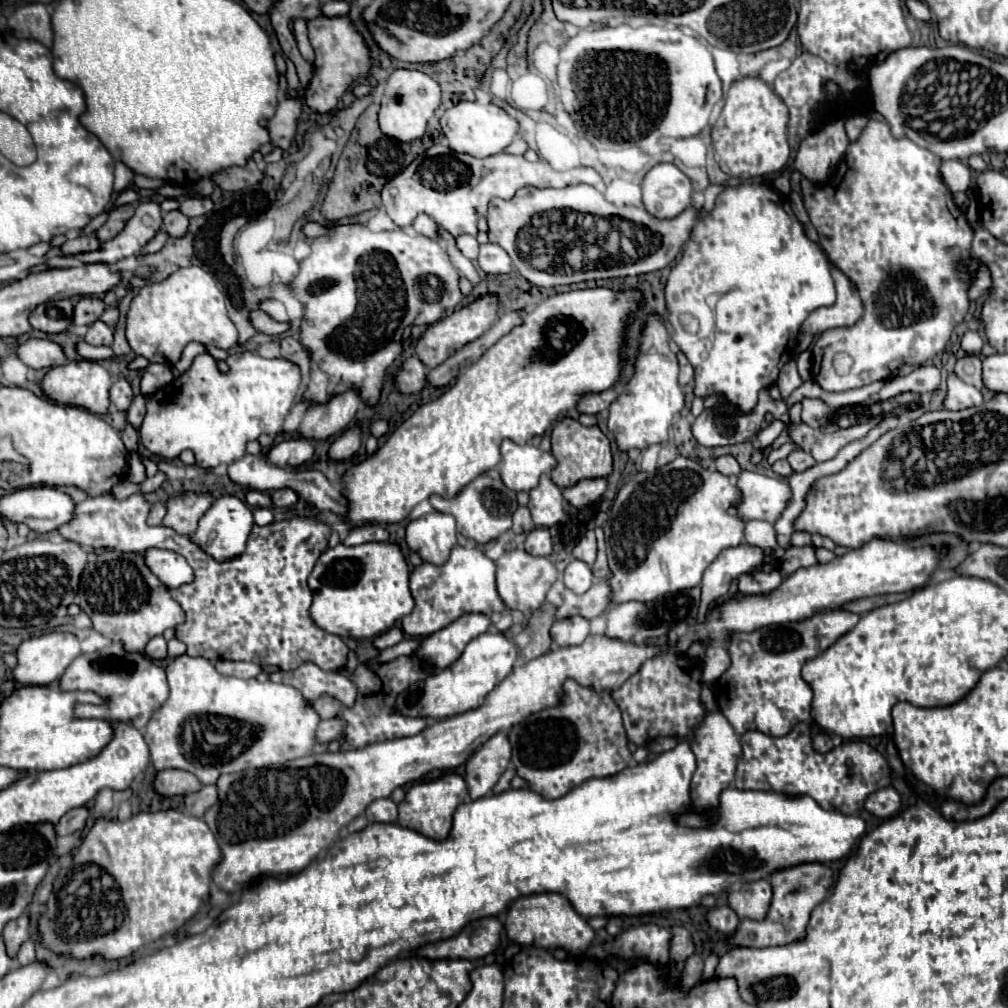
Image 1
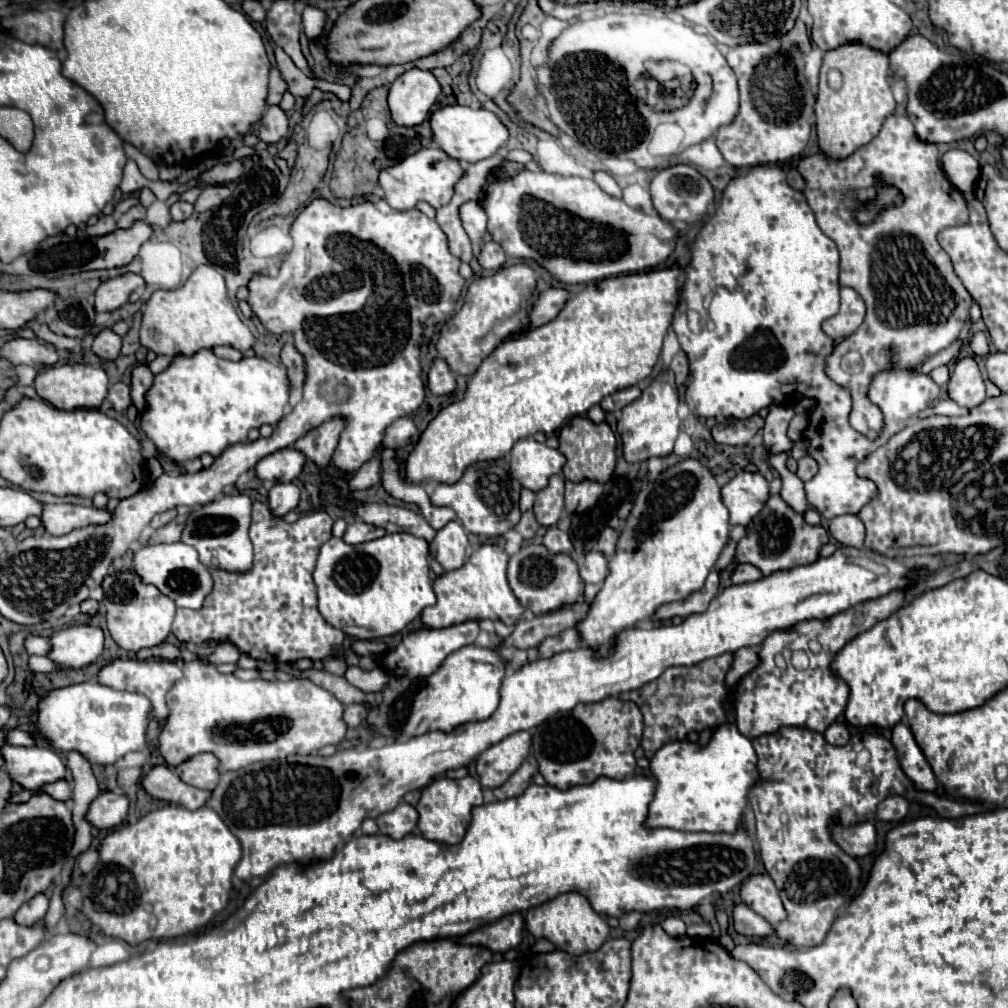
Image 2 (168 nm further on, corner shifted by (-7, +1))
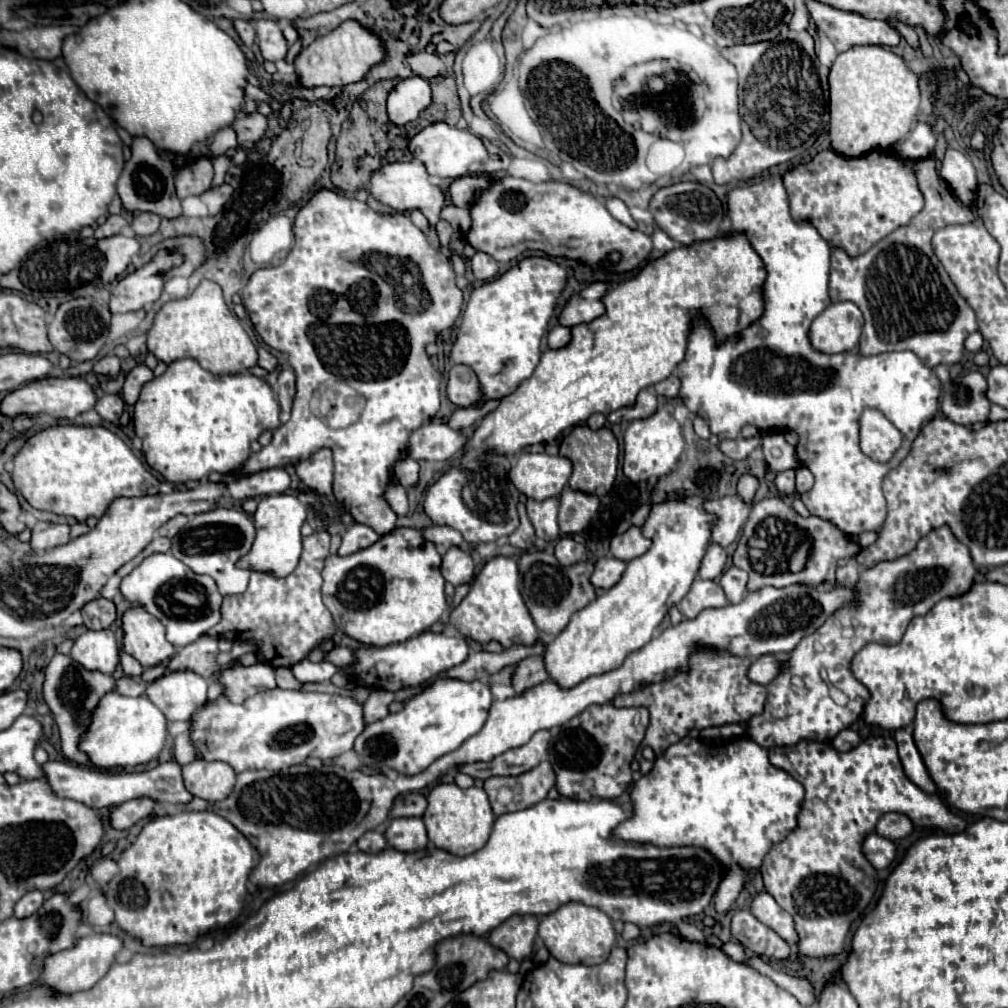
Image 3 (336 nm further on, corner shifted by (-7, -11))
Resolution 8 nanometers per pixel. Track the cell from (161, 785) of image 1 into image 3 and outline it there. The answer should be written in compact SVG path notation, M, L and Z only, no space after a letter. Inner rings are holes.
M193 760L183 766L183 782L187 792L207 802L225 800L235 784L235 772L225 762Z

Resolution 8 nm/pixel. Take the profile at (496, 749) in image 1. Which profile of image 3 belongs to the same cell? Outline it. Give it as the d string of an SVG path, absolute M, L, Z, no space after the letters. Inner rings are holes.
M537 732L527 744L507 750L505 754L497 756L487 764L467 764L461 772L469 774L471 778L487 780L491 776L519 776L537 766L541 760L547 758L547 740L549 732Z

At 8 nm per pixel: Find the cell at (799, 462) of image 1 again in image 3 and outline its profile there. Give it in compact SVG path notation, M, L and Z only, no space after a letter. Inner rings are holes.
M799 466L797 468L797 494L811 490L811 486L813 486L813 474L805 466Z

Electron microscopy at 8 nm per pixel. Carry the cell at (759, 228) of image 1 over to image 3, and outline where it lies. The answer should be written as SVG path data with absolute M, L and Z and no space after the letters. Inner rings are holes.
M771 176L771 178L763 178L759 182L753 182L753 184L747 184L747 186L739 186L739 188L733 188L727 196L727 216L731 220L731 226L727 228L727 234L745 234L751 248L759 254L759 258L763 260L765 264L765 270L767 270L767 278L765 278L765 284L763 284L763 314L759 320L755 320L751 326L747 326L745 330L741 330L737 336L729 336L727 340L723 342L717 342L717 336L715 336L715 330L713 326L709 324L709 320L705 316L695 316L693 322L691 322L691 330L689 330L689 338L687 338L687 352L685 352L685 358L683 362L677 366L677 376L681 380L681 400L683 404L699 418L703 418L709 428L711 428L711 434L717 434L721 440L729 438L737 438L737 434L741 432L743 426L747 424L753 424L753 426L759 426L761 430L795 430L799 434L799 442L797 442L797 458L799 462L811 470L811 474L815 476L815 486L801 494L801 502L807 506L807 510L811 512L811 516L819 516L827 522L831 522L835 528L839 528L841 532L853 536L853 534L861 534L861 532L867 532L867 530L879 530L883 520L885 520L885 514L887 514L887 508L885 508L885 496L883 496L883 490L881 490L881 482L885 478L885 474L895 468L909 452L909 444L915 440L915 436L921 432L921 428L935 418L937 410L939 410L939 394L941 394L941 382L937 380L937 376L933 374L931 368L927 368L925 364L921 364L921 360L913 354L913 352L887 352L887 354L875 354L875 356L851 356L851 354L823 354L819 350L815 350L811 346L811 340L809 340L809 326L811 322L831 304L831 298L829 298L829 244L825 242L825 238L817 232L817 228L809 222L809 220L793 220L791 216L791 210L789 210L789 198L787 198L787 190L783 186L783 180L779 176ZM865 408L877 408L881 410L887 420L891 420L895 424L895 428L903 434L903 446L893 454L893 458L885 464L881 462L873 462L869 456L865 456L859 448L859 416Z

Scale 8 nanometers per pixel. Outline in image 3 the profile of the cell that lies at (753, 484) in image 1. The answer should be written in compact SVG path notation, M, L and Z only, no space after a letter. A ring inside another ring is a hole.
M739 494L725 496L719 500L709 500L703 504L703 508L707 512L715 512L719 516L711 536L713 536L713 542L717 542L721 546L729 546L739 538L747 518L749 518L749 512L751 512L751 504L745 502Z

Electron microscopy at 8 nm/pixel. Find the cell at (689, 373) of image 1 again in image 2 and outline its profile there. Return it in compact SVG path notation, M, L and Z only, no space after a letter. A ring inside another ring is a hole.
M679 352L679 354L673 358L669 370L675 374L675 384L677 384L677 386L685 384L687 378L689 378L689 362L687 362L687 356L685 356L683 352Z

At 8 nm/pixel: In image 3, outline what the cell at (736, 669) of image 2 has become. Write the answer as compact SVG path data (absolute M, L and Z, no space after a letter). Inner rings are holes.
M761 656L759 660L755 660L749 666L747 676L755 684L769 684L779 672L779 664L781 664L781 660L775 656Z

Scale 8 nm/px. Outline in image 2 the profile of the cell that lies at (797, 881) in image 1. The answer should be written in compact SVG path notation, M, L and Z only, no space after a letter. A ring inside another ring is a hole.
M779 728L779 732L773 732L771 736L755 738L753 748L759 756L759 774L761 774L761 784L755 786L749 794L749 802L757 820L755 842L759 844L763 866L767 874L773 878L781 894L783 906L787 910L785 922L775 926L777 936L783 942L789 942L797 948L819 946L825 940L827 932L831 930L837 912L843 906L847 906L861 890L861 880L863 880L861 866L855 858L845 854L831 840L831 824L839 822L847 828L859 822L873 822L877 804L885 800L885 796L895 796L895 794L903 796L909 802L927 804L943 818L963 818L987 810L985 806L975 802L953 802L937 796L935 792L917 790L915 784L905 776L905 772L901 772L897 750L891 744L891 740L879 734L857 732L851 736L851 740L845 746L833 746L823 738L823 734L811 732L807 728Z

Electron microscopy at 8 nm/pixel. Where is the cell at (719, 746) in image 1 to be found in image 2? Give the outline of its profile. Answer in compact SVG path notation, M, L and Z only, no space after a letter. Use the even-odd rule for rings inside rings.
M721 724L705 746L687 740L665 744L655 752L649 768L657 786L649 804L647 828L737 832L749 806L749 790L759 784L757 754L735 724Z

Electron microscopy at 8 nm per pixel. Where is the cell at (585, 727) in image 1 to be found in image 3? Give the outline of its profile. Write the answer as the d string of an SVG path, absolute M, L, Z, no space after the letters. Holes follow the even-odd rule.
M613 704L589 706L567 724L551 730L549 762L555 772L555 788L563 798L611 800L633 782L631 762L649 726L647 708L615 708Z

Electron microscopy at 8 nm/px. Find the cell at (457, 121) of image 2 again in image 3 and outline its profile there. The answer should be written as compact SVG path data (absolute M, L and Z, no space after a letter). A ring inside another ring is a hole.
M435 122L423 128L417 136L409 140L409 150L415 158L419 158L425 164L429 176L437 176L437 178L461 178L469 174L471 164L485 162L489 158L489 152L479 136L471 134L469 130L449 126L445 122Z

